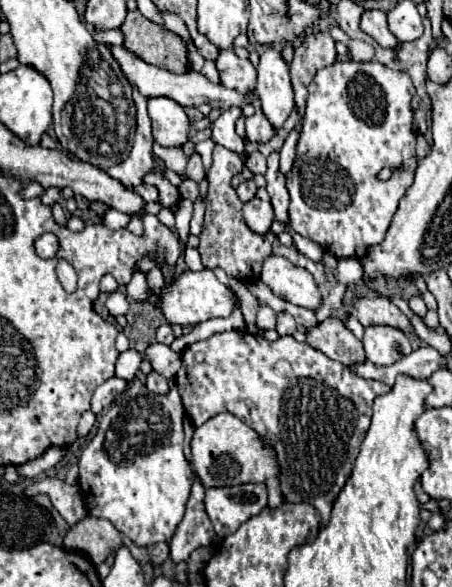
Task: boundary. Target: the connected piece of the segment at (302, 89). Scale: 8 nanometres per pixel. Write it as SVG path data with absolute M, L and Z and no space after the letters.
M326 32L308 34L302 44L294 52L294 60L290 62L290 78L294 88L296 110L304 116L306 98L308 98L308 84L316 76L320 68L332 66L336 62L334 40Z

